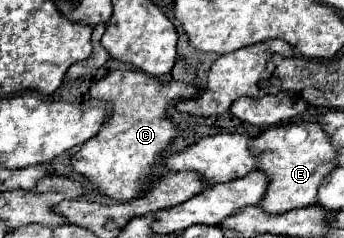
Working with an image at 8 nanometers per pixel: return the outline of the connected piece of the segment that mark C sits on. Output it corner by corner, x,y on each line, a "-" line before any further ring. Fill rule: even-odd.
113,70
111,74
107,74
99,82
95,82
89,88
87,96
111,102
113,104
113,114
111,114
107,126
103,126
97,132
97,136
93,136
93,140
87,140
81,146
81,150
73,154
71,164
79,174
87,176
109,198
119,200
119,202
137,198
151,184
153,168
155,168
155,162
161,156
161,152
165,148
169,148
171,142
179,136
177,124
167,114
167,108
169,108
171,100
175,100
175,96
197,96
197,88
191,86
191,84
185,84
185,82
177,82
177,80
161,82
159,78
153,78
153,76
149,76
141,70

